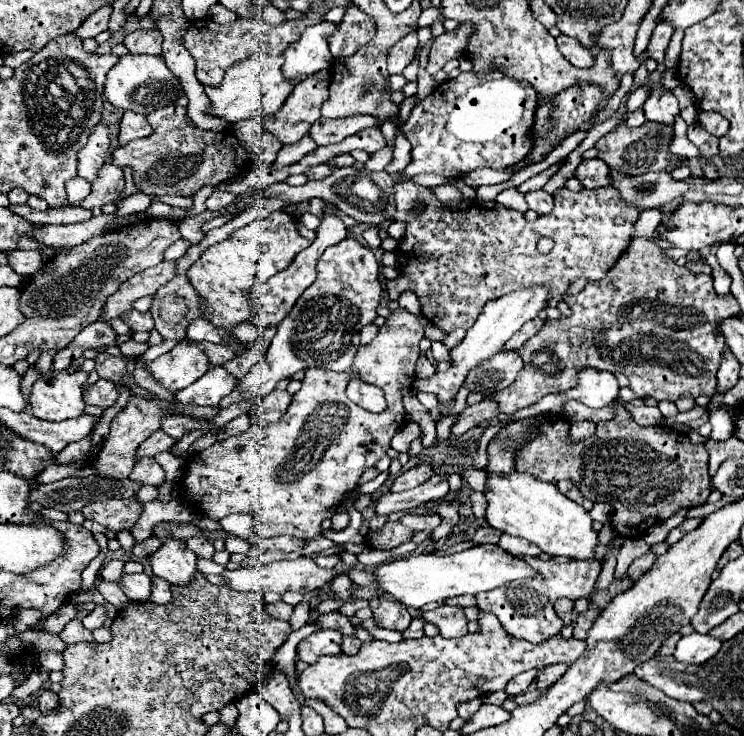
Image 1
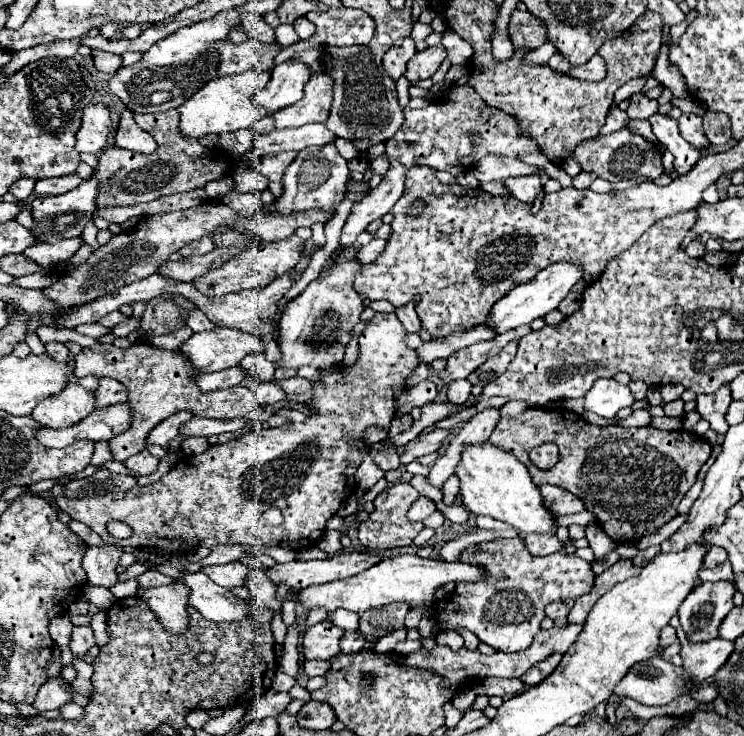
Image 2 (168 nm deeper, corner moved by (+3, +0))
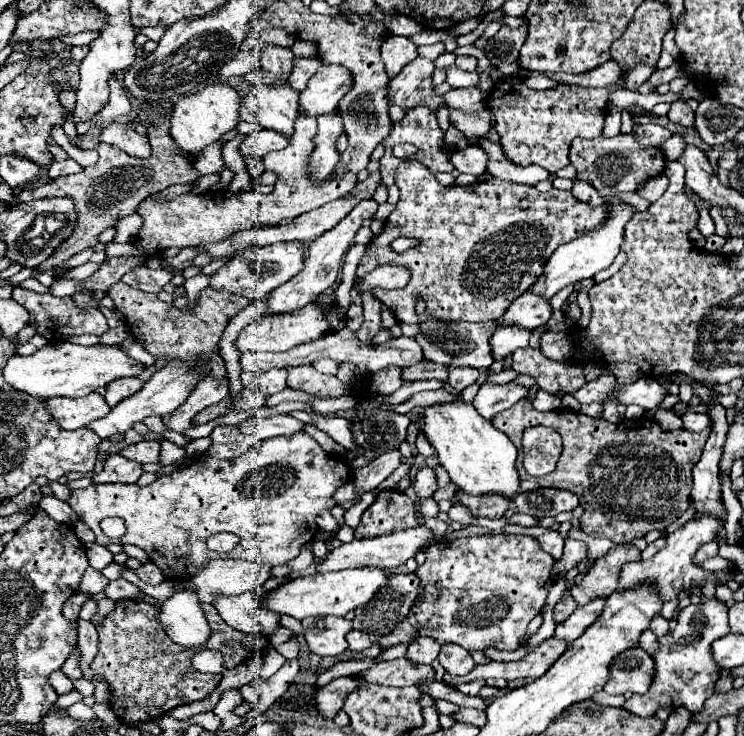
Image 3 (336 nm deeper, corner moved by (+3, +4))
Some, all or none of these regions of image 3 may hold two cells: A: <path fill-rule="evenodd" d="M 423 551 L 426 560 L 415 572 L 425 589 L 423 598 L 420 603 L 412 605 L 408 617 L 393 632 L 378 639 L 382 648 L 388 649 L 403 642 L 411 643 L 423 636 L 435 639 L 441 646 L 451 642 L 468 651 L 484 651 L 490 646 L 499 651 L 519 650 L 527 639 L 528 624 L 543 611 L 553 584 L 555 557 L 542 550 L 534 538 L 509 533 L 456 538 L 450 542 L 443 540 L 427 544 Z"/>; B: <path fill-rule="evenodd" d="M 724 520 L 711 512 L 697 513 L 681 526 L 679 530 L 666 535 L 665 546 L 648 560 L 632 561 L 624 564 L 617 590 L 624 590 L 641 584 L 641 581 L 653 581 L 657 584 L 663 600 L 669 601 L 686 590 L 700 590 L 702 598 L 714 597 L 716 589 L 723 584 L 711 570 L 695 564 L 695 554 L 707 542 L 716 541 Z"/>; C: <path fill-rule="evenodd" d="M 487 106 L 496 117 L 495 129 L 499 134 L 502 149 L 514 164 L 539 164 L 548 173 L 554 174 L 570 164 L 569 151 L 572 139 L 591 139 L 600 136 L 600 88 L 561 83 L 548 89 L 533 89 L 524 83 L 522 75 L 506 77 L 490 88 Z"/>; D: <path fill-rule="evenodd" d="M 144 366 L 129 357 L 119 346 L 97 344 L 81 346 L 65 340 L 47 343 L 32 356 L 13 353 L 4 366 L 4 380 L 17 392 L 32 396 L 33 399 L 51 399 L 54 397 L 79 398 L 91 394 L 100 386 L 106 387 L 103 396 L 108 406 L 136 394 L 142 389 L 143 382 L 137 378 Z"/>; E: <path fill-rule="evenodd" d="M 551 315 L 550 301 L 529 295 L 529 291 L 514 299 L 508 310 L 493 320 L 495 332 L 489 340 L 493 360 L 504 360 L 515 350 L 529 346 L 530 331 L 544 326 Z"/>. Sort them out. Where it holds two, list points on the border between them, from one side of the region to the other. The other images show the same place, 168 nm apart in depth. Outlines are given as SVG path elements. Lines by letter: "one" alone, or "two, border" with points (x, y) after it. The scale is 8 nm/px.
A: one
B: one
C: one
D: two, border (136, 377), (118, 377), (112, 379), (104, 386)
E: two, border (495, 329), (501, 325), (509, 324), (530, 330)

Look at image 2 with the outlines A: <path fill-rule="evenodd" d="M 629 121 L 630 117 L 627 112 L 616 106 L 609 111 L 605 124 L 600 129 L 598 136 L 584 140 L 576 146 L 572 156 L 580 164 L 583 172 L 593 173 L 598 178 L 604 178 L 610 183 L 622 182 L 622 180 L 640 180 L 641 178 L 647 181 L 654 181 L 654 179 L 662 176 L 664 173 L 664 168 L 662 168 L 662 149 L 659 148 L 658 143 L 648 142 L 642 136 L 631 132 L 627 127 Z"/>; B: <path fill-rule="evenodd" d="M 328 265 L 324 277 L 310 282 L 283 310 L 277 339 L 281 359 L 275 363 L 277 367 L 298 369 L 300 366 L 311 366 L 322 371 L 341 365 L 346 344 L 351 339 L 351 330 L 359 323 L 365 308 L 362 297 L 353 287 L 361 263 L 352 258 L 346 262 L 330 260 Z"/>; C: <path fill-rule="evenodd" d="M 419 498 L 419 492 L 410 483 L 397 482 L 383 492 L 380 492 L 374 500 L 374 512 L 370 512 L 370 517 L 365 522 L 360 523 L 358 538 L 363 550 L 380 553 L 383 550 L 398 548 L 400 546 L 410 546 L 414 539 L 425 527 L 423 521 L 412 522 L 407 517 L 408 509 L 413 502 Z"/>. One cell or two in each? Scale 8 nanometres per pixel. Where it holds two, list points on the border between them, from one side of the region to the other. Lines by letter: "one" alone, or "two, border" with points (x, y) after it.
A: two, border (626, 127), (612, 131), (598, 136)
B: one
C: one

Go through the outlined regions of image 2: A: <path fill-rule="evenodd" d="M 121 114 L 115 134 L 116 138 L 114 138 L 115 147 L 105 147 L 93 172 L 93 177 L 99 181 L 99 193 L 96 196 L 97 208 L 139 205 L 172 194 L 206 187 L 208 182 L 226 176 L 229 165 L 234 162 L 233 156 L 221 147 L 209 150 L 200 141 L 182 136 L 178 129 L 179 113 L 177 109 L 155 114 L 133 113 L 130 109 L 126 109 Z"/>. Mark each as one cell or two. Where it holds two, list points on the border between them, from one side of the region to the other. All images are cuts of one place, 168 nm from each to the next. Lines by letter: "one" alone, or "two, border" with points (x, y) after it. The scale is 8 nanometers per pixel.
A: two, border (133, 113), (133, 119), (155, 141), (155, 149), (152, 153), (144, 154), (115, 147)

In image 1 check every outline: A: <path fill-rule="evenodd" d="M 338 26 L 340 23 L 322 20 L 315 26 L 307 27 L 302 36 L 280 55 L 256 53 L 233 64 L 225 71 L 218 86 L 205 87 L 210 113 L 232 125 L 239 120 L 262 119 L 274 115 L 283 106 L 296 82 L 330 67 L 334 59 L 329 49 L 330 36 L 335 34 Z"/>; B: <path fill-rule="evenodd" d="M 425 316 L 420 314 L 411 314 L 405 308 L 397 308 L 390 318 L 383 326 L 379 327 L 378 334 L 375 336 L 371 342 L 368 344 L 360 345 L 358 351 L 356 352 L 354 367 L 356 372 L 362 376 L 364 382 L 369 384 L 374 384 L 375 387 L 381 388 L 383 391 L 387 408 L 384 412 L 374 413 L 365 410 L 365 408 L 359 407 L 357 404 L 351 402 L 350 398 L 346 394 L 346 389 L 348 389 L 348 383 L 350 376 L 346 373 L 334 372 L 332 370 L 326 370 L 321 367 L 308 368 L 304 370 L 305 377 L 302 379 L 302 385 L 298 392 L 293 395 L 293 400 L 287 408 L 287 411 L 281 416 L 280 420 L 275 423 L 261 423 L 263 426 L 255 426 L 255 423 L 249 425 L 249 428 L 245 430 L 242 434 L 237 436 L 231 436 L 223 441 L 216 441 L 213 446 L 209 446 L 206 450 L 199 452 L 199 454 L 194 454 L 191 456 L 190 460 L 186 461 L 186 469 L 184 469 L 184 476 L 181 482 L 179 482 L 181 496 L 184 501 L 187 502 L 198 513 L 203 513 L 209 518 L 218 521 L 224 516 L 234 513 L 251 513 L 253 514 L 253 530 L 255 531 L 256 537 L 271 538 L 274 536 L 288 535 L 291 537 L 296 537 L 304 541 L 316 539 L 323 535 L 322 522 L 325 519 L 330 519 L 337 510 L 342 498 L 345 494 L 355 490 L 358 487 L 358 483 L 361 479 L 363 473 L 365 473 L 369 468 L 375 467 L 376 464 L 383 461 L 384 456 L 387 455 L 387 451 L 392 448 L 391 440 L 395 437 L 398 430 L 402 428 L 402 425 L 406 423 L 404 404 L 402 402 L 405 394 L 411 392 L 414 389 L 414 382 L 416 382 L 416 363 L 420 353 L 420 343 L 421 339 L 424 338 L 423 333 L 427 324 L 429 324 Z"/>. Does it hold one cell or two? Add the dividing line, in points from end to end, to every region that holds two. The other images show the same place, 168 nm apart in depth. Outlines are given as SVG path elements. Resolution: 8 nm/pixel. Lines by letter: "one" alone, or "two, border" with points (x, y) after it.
A: two, border (284, 53), (281, 66), (282, 73), (295, 82)
B: one

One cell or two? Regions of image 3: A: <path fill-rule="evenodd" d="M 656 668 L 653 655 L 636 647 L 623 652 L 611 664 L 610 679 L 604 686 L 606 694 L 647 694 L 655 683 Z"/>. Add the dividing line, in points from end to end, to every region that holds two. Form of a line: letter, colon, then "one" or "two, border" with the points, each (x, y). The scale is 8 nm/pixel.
A: one

